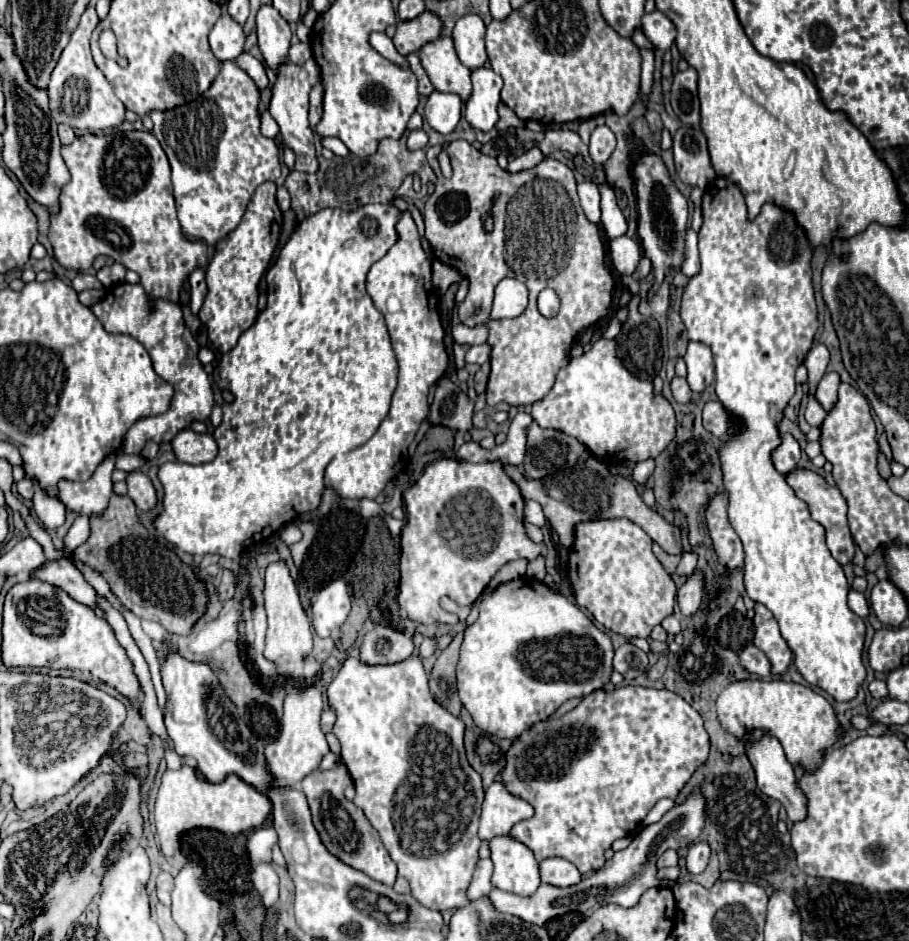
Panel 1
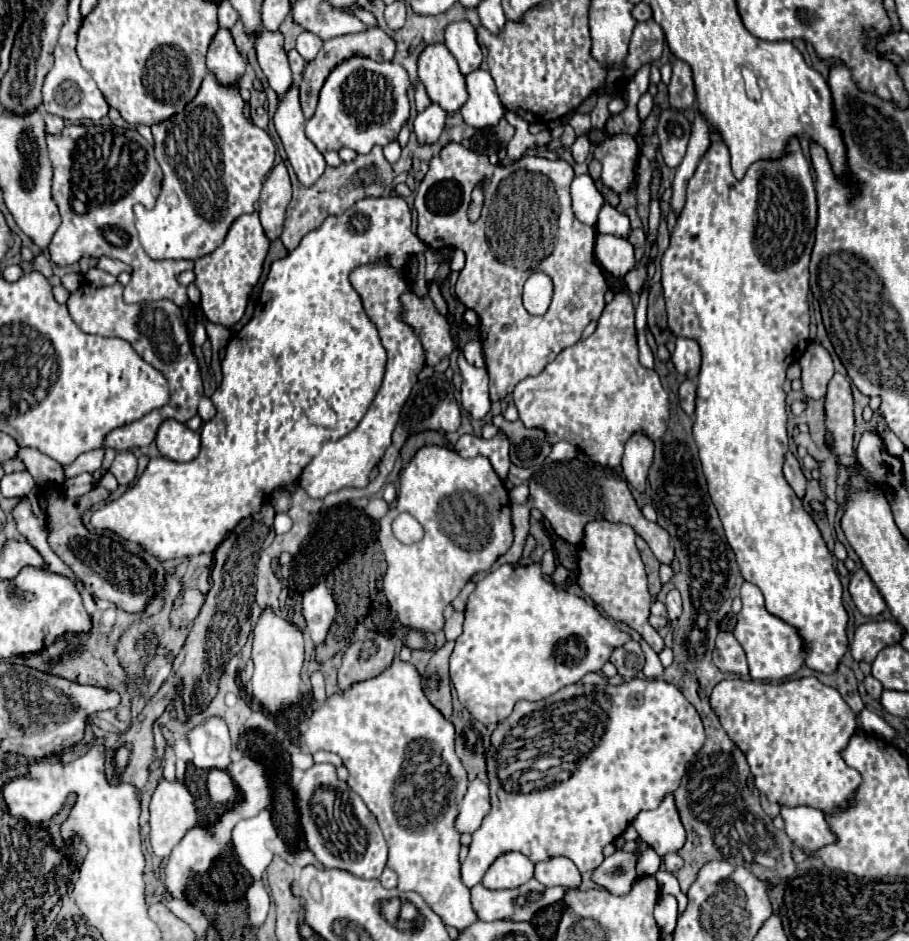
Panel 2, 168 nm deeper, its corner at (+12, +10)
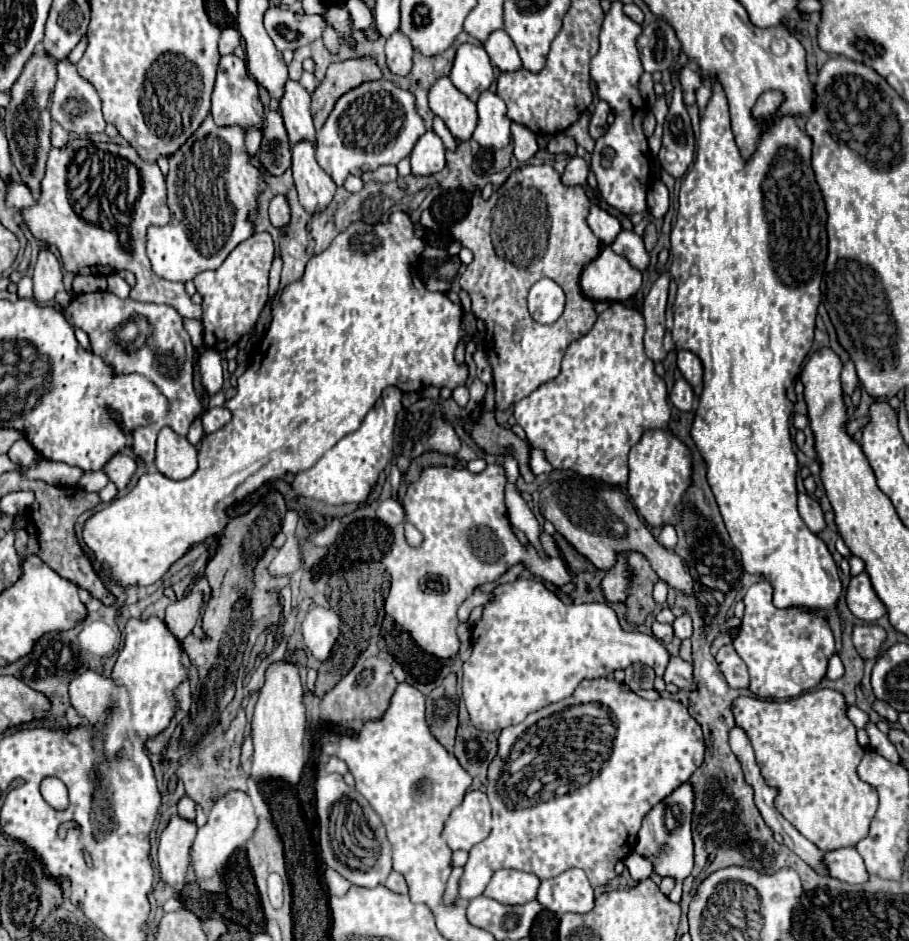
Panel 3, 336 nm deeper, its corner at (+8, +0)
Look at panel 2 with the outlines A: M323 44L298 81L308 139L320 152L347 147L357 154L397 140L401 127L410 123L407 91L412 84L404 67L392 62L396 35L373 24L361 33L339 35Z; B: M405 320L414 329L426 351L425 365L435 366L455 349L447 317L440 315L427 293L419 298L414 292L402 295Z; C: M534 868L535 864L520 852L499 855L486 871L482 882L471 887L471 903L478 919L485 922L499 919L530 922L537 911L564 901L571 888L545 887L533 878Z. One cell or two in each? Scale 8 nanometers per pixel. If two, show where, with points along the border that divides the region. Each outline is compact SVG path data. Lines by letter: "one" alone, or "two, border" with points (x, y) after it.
A: two, border (391, 61), (378, 61), (360, 54), (345, 58), (323, 81), (315, 109), (305, 120)
B: one
C: two, border (532, 878), (523, 884), (505, 889), (492, 889), (481, 883)

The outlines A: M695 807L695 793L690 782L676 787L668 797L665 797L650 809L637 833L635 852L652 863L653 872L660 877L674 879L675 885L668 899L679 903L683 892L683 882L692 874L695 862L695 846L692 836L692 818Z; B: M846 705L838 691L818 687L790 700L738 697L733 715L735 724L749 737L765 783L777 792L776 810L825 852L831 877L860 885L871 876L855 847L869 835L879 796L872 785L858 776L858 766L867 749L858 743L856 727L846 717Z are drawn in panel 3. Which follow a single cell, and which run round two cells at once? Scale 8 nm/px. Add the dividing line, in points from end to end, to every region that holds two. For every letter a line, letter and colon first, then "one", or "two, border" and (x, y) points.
A: one
B: two, border (854, 848), (843, 847), (824, 851)

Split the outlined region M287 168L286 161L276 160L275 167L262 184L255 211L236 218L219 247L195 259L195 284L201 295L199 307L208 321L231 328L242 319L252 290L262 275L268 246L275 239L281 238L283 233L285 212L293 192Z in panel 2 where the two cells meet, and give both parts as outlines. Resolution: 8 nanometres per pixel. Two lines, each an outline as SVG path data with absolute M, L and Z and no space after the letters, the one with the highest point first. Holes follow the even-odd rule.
M276 160L275 167L262 184L260 200L256 205L266 237L271 242L281 238L285 212L292 198L293 190L287 168L286 161Z
M255 209L251 214L240 215L233 221L231 227L229 227L228 234L223 243L204 257L195 259L194 273L195 273L195 284L198 287L198 291L201 295L199 307L204 313L205 318L218 325L231 328L242 319L242 315L245 313L246 304L249 302L253 288L257 285L258 279L262 275L262 267L264 258L268 253L268 246L271 241L266 237L265 231L260 222L258 211Z

